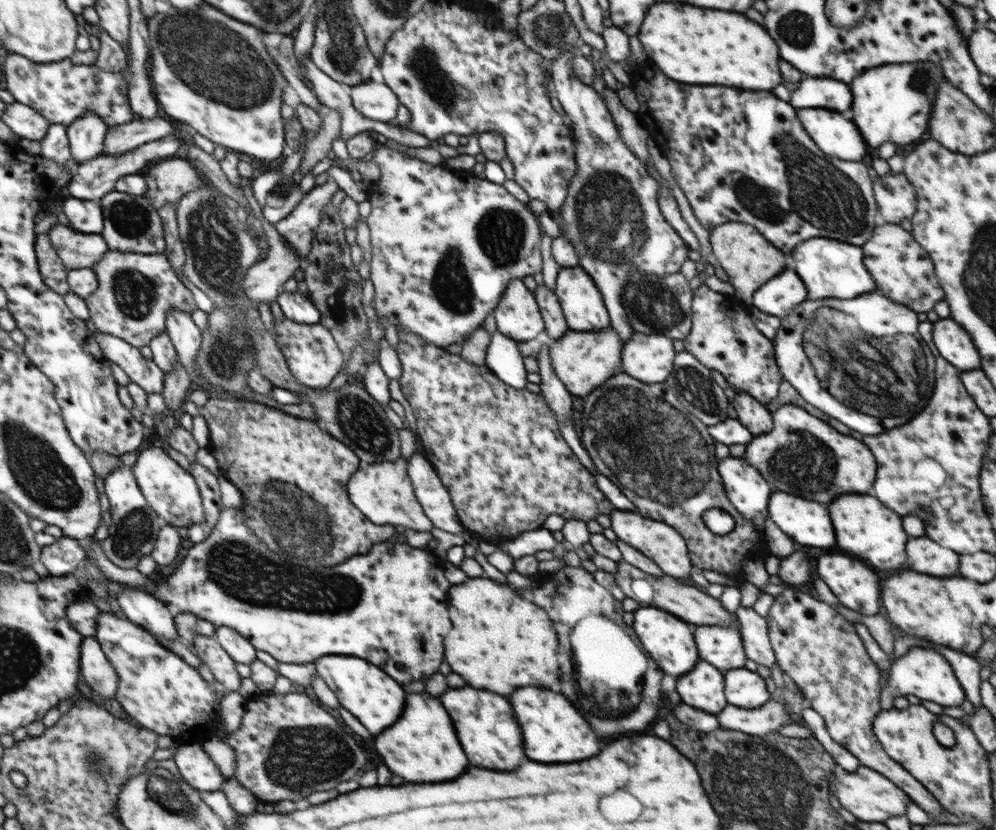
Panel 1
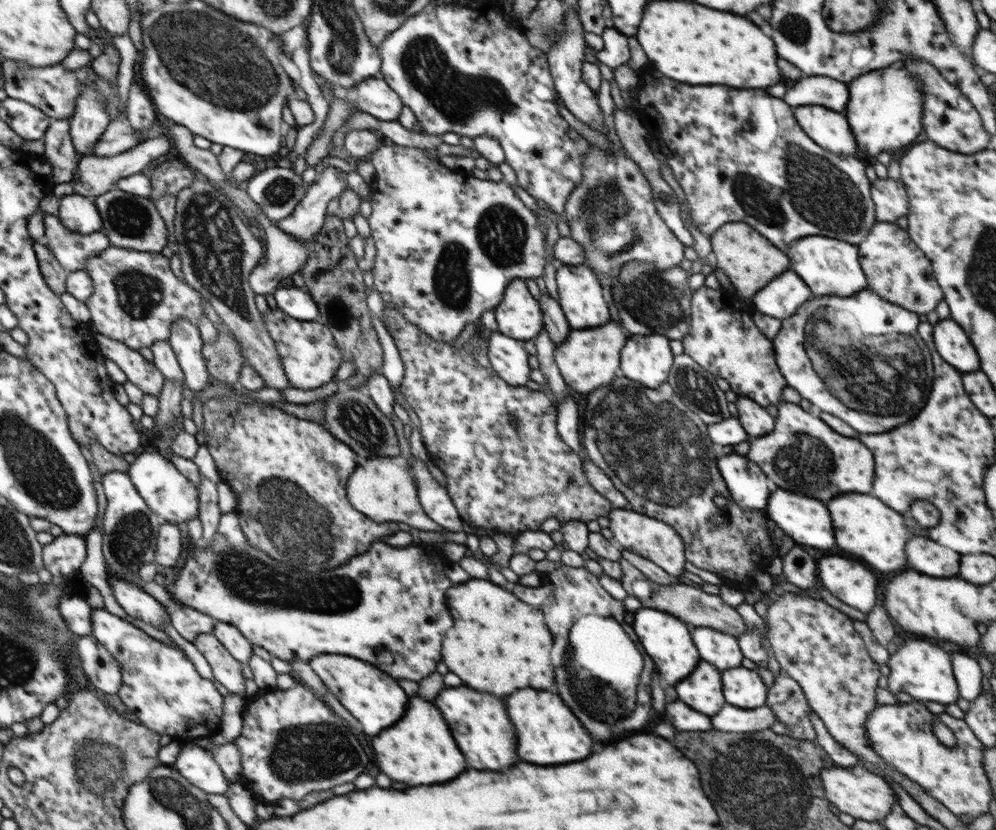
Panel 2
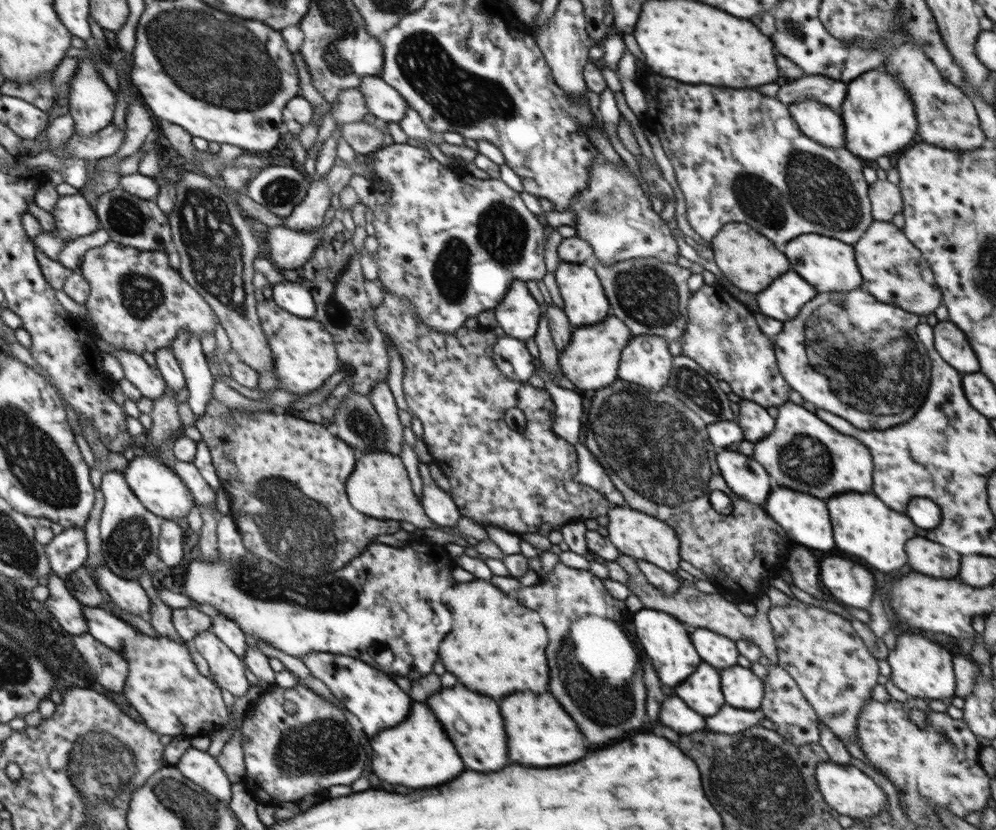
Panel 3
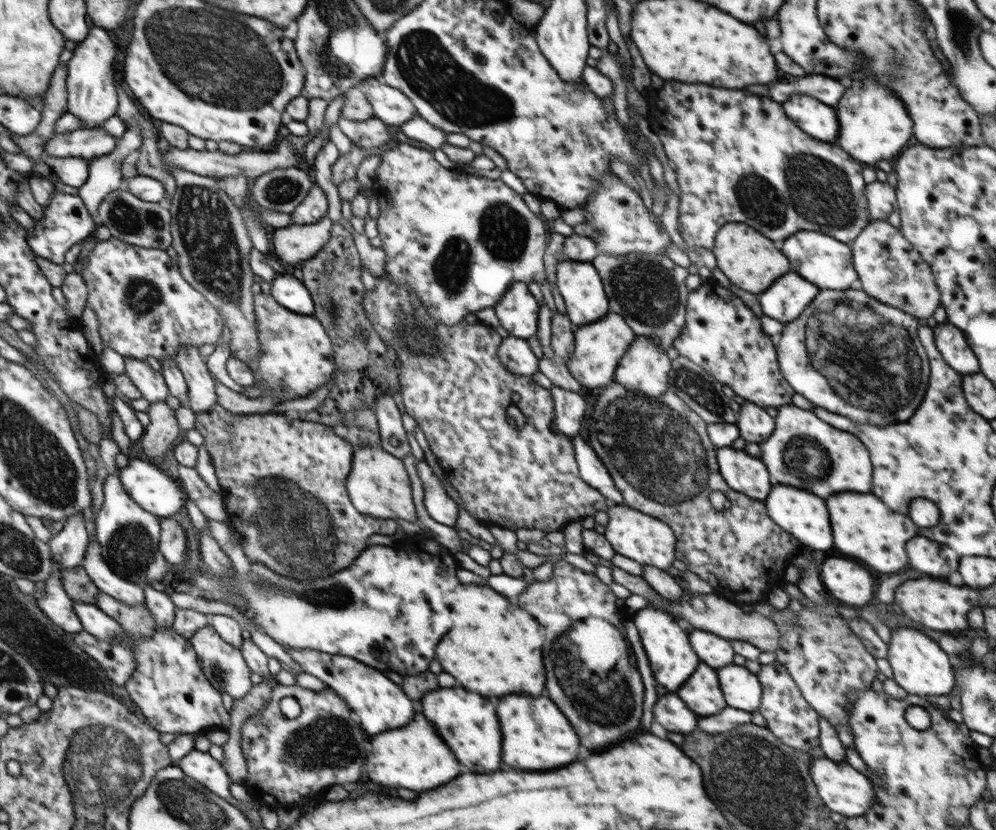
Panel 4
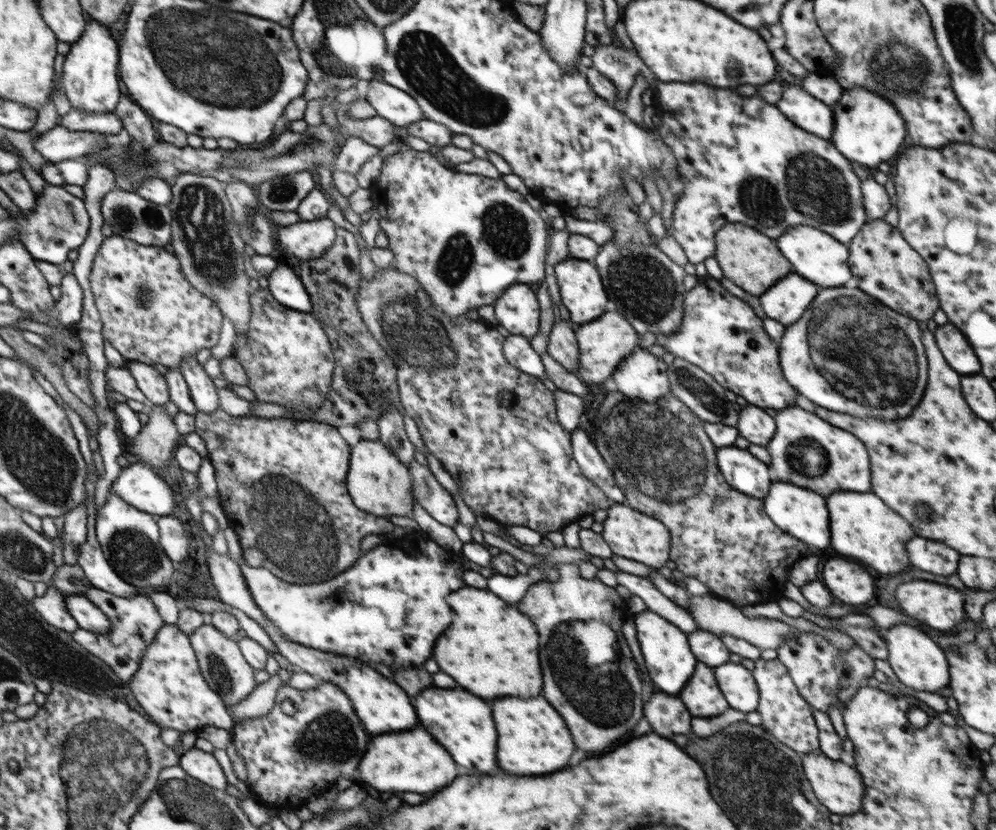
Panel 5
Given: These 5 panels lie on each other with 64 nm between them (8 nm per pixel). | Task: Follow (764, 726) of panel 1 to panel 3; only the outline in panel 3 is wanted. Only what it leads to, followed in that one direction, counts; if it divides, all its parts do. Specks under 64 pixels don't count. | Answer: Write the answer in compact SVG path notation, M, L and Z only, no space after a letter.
M724 706L718 714L706 718L708 730L726 734L736 734L748 730L751 726L760 725L765 714L762 709L744 710L733 706Z

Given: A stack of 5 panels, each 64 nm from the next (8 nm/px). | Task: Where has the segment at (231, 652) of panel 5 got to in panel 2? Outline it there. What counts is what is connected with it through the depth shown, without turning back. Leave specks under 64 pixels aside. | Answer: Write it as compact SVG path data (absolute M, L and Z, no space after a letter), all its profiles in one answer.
M200 634L193 641L194 646L208 661L216 682L222 685L227 693L242 696L244 692L244 676L242 676L242 664L230 655L228 648L218 640L214 634Z

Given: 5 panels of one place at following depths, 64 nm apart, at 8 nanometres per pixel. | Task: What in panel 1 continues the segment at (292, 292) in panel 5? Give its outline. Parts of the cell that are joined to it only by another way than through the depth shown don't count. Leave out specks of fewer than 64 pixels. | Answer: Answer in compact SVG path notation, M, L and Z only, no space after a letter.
M283 291L278 295L277 302L285 318L300 324L316 324L321 319L320 311L314 303L300 292L290 293Z

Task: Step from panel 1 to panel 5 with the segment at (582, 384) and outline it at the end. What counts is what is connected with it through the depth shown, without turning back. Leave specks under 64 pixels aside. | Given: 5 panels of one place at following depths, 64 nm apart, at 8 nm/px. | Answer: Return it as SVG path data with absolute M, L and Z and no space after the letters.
M605 311L597 319L579 325L575 330L579 346L577 377L583 382L602 384L612 378L616 367L639 345L641 335L622 316L622 313Z

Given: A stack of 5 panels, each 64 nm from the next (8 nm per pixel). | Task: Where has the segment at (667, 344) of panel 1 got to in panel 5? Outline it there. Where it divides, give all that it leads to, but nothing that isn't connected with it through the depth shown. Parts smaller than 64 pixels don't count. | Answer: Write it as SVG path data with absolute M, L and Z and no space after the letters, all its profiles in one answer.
M641 338L639 340L639 345L636 349L633 350L620 364L616 367L616 370L613 372L612 380L615 382L617 389L630 398L639 398L643 401L654 403L657 398L663 397L666 394L669 394L670 383L669 376L667 373L668 365L662 357L656 357L654 354L650 353L648 349L642 348L640 346Z

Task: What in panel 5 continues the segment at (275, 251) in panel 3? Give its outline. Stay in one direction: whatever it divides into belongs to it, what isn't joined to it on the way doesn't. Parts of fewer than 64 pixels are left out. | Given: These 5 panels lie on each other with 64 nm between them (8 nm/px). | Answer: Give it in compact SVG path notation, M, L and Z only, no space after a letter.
M327 217L280 227L278 242L285 256L320 259L336 238L336 225Z

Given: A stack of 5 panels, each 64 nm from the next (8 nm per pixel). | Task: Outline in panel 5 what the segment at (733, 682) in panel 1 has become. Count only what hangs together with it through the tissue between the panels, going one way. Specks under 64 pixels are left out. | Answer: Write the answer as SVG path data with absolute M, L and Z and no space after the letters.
M728 661L714 668L714 674L730 708L743 713L757 710L759 692L751 670L740 663Z

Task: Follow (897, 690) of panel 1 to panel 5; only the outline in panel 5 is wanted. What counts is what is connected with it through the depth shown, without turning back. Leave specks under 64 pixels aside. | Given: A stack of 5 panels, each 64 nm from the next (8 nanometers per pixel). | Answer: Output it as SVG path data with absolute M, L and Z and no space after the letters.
M896 624L884 632L883 639L889 651L887 660L904 686L920 692L937 693L950 685L949 664L944 650L928 634L908 624Z

